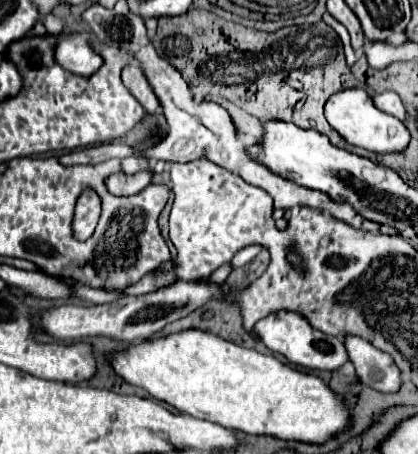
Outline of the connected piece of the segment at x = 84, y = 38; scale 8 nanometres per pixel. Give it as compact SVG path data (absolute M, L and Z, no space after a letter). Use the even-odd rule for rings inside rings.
M80 31L74 37L62 37L56 45L56 61L70 73L92 75L102 67L102 57L90 45L90 33Z

